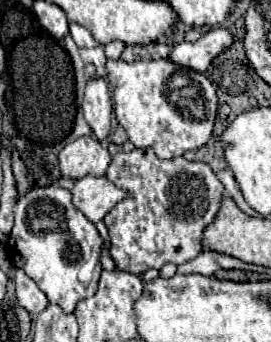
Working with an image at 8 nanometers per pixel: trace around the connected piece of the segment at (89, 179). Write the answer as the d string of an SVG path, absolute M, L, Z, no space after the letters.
M85 176L75 182L73 192L73 204L77 210L81 210L87 220L99 222L105 218L105 214L121 200L127 198L125 190L113 186L107 176Z

